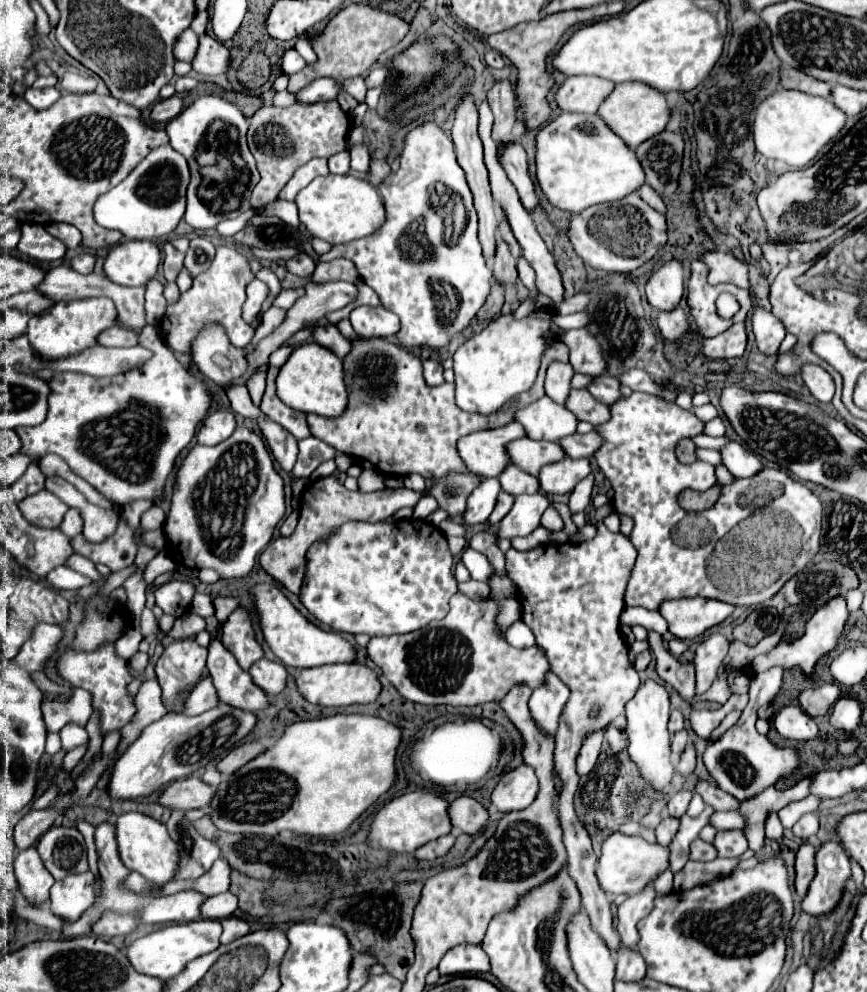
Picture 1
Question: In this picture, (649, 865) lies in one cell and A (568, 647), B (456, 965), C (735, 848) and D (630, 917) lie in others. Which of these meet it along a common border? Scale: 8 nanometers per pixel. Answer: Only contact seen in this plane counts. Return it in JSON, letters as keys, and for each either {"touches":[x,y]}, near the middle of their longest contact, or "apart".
{"A":{"touches":[598,880]},"B":"apart","C":"apart","D":{"touches":[641,891]}}

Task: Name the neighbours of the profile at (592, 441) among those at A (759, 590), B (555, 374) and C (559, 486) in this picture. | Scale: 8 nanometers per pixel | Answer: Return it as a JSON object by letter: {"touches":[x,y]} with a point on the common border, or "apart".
{"A":{"touches":[602,440]},"B":"apart","C":{"touches":[577,458]}}

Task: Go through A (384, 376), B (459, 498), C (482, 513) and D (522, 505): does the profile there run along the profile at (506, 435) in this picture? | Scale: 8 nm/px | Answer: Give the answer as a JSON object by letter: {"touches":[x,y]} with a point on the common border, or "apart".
{"A":{"touches":[468,435]},"B":{"touches":[476,474]},"C":{"touches":[489,477]},"D":"apart"}

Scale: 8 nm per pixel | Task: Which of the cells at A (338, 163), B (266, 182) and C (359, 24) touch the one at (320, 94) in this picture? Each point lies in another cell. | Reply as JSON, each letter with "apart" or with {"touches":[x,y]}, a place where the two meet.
{"A":"apart","B":{"touches":[316,103]},"C":{"touches":[316,79]}}

